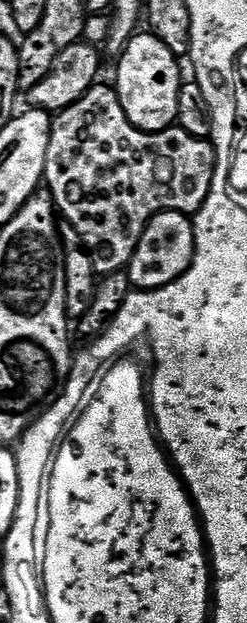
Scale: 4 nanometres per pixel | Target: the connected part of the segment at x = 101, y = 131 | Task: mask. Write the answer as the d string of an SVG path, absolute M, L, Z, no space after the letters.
M96 84L87 94L80 96L80 100L76 100L76 104L57 111L56 117L53 119L54 127L48 140L48 160L46 161L44 186L50 197L53 198L59 215L65 219L69 226L76 228L80 240L86 245L86 250L92 256L94 270L100 276L105 276L117 270L126 270L129 267L132 256L136 252L136 244L140 244L140 236L144 236L144 228L161 210L175 210L181 214L197 215L199 208L204 204L204 200L212 188L215 156L213 141L192 136L181 128L161 130L155 134L137 130L128 120L124 108L120 104L117 89L113 85L102 85Z

